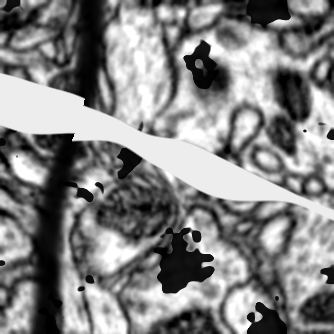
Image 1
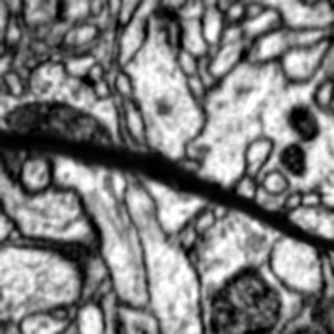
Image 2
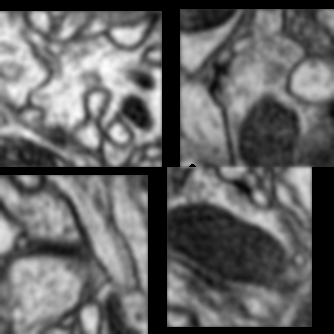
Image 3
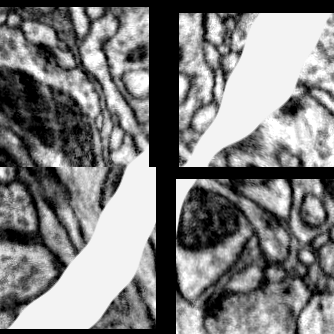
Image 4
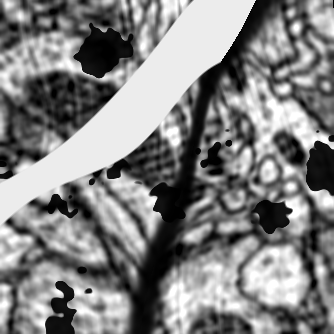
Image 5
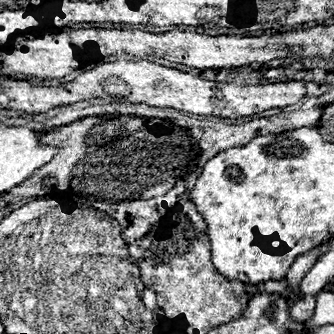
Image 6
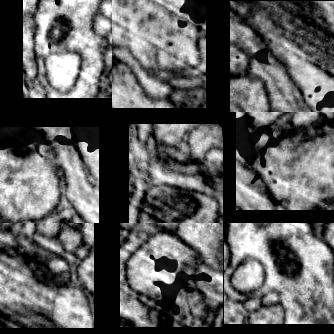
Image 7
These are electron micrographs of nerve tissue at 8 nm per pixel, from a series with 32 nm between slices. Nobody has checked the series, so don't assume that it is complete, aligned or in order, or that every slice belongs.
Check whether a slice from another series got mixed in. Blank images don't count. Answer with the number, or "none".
6

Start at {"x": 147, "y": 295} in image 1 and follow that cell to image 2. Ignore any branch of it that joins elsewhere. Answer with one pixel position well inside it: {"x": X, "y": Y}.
{"x": 245, "y": 304}

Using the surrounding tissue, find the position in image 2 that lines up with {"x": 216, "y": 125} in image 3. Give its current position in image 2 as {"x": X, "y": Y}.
{"x": 188, "y": 293}

